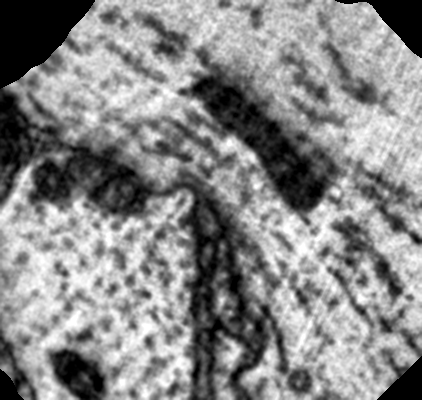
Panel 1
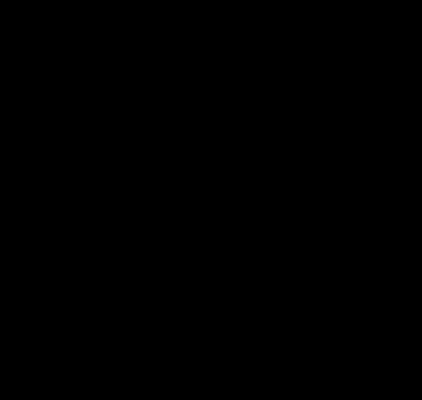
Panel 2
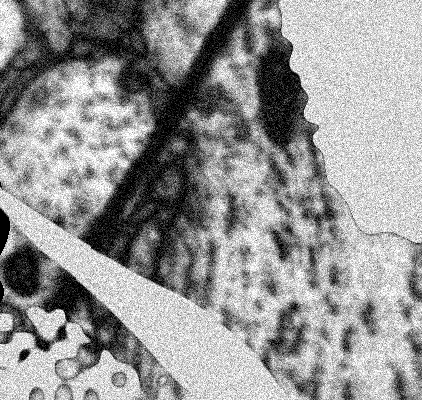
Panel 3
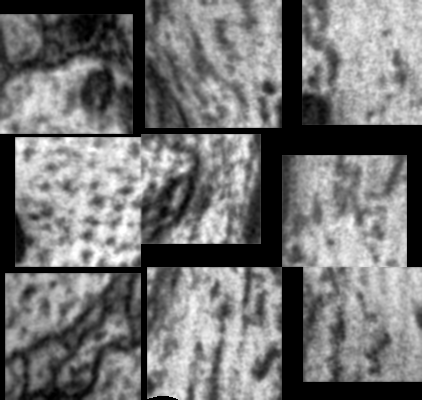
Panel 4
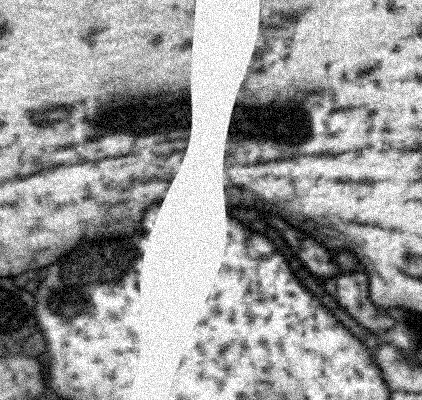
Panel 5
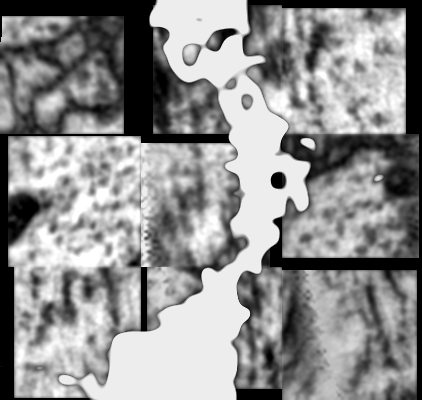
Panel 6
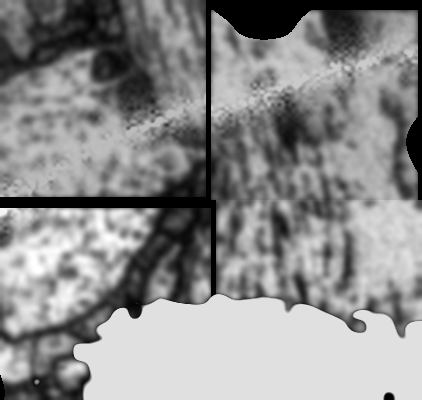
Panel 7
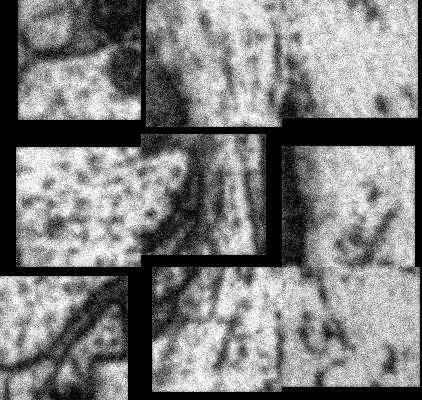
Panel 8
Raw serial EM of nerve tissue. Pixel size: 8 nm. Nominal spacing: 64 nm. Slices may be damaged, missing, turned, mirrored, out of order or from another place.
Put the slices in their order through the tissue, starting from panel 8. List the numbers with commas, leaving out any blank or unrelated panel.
8, 5, 1, 4, 3, 7, 6

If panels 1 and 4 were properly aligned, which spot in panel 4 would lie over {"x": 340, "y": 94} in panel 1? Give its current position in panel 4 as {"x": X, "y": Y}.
{"x": 352, "y": 232}

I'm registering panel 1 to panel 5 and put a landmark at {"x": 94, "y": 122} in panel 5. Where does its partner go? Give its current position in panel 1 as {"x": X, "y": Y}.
{"x": 204, "y": 84}

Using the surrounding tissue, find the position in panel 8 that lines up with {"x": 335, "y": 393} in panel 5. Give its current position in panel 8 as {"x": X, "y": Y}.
{"x": 5, "y": 300}

